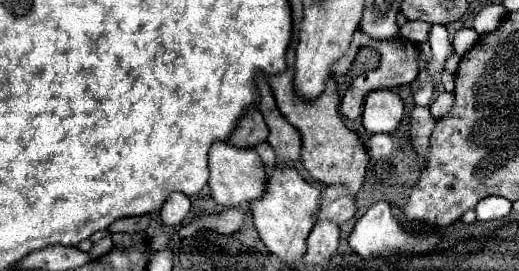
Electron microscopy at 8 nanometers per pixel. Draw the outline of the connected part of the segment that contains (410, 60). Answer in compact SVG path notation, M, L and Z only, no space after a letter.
M356 31L354 33L354 39L350 43L350 49L344 53L342 59L338 59L334 65L332 65L332 73L346 73L354 61L354 57L358 55L358 51L362 47L372 47L380 53L380 63L374 71L368 71L360 77L356 77L350 85L350 89L346 91L342 103L340 103L340 113L348 119L358 119L362 115L362 105L364 105L364 99L370 91L374 89L392 89L392 87L400 87L400 85L410 85L416 77L418 77L418 65L416 65L416 45L408 39L394 39L394 41L376 41L376 39L370 39L368 35Z

